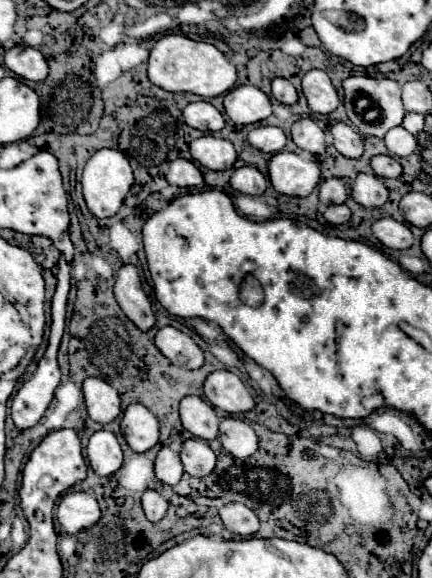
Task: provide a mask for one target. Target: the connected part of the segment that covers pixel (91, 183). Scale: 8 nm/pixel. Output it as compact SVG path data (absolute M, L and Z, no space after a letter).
M99 149L87 161L87 165L83 169L83 175L81 175L81 185L83 185L83 197L85 197L85 203L87 203L87 209L95 217L101 217L101 219L103 217L113 217L121 209L123 199L133 185L133 171L131 171L131 165L121 151Z

